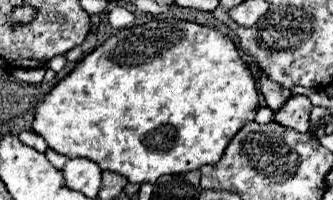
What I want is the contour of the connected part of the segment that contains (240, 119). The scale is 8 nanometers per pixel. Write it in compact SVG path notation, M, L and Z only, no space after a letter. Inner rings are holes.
M165 18L165 20L153 20L141 26L131 26L131 28L123 28L119 30L115 36L111 36L107 42L103 42L101 46L97 46L93 52L89 52L61 82L57 82L51 92L37 104L35 108L35 116L33 116L33 132L39 134L47 146L51 150L55 150L57 154L63 154L67 158L87 158L93 160L101 170L109 170L115 174L121 174L123 178L127 178L131 184L143 184L149 182L153 184L159 176L165 174L185 174L191 170L199 170L205 164L215 164L221 160L223 150L227 148L227 144L231 142L231 138L247 124L255 118L255 110L259 104L259 92L255 90L255 80L251 76L251 70L245 66L245 62L239 58L237 48L233 44L231 38L223 36L221 32L207 28L207 26L199 26L193 22L183 22L177 18ZM173 46L185 46L183 52L175 52L175 54L159 54L159 50L163 48L173 48Z

